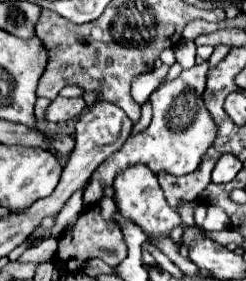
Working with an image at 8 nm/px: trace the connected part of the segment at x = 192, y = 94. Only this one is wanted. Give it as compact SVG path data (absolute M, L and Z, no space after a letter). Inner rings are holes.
M207 63L181 71L181 75L177 79L161 85L151 95L151 105L153 105L151 125L137 137L129 137L125 141L125 145L121 147L121 151L111 155L111 159L103 161L95 169L95 173L89 177L89 183L83 191L85 203L99 201L105 195L105 189L113 185L115 175L119 175L119 171L125 171L127 167L133 167L137 163L147 165L153 173L167 171L171 175L187 175L199 167L203 155L213 145L215 135L217 135L215 121L211 119L211 113L207 111L207 107L203 103L207 71L209 71Z

